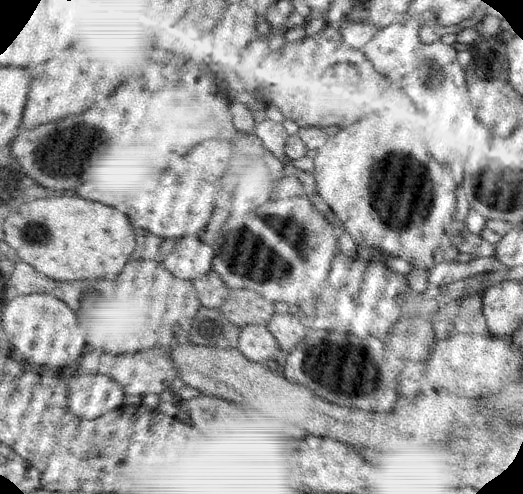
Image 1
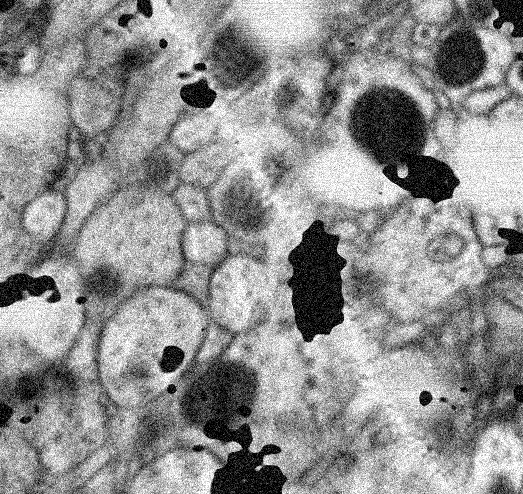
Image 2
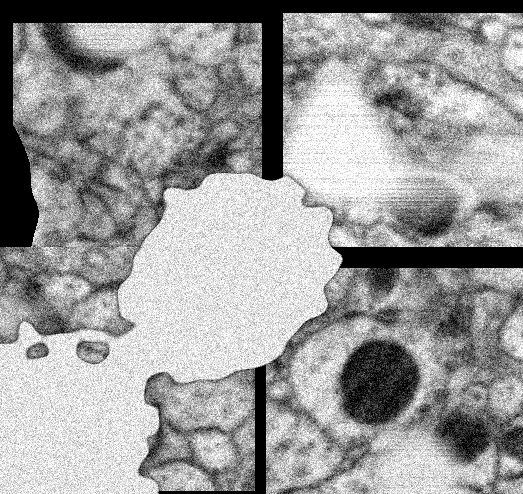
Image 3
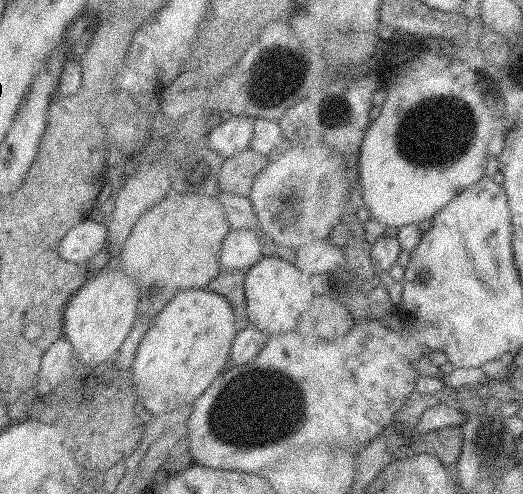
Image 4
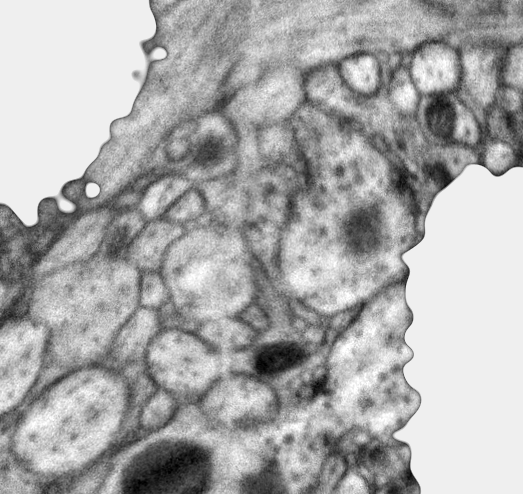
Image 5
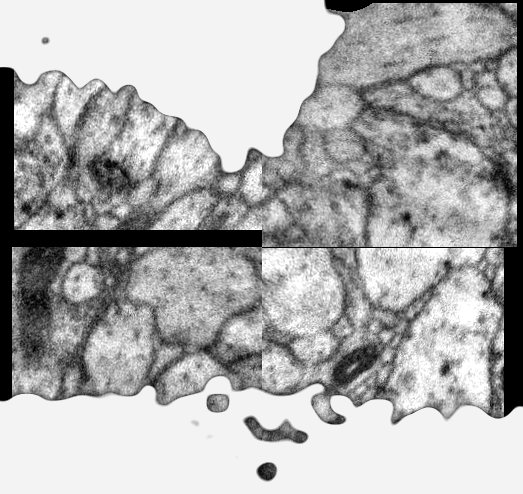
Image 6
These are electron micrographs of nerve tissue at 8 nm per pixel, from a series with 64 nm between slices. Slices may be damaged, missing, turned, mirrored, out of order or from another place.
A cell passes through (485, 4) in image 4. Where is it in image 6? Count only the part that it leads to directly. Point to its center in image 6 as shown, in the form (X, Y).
(493, 95)

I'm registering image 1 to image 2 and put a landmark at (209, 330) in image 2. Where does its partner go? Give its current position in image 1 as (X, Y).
(114, 206)

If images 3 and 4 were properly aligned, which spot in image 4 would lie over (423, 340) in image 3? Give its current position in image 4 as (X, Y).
(414, 83)

